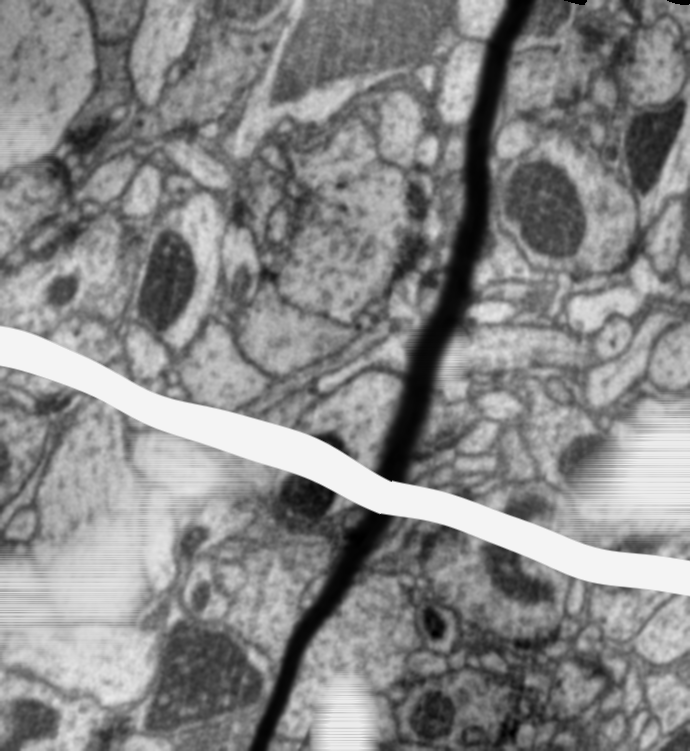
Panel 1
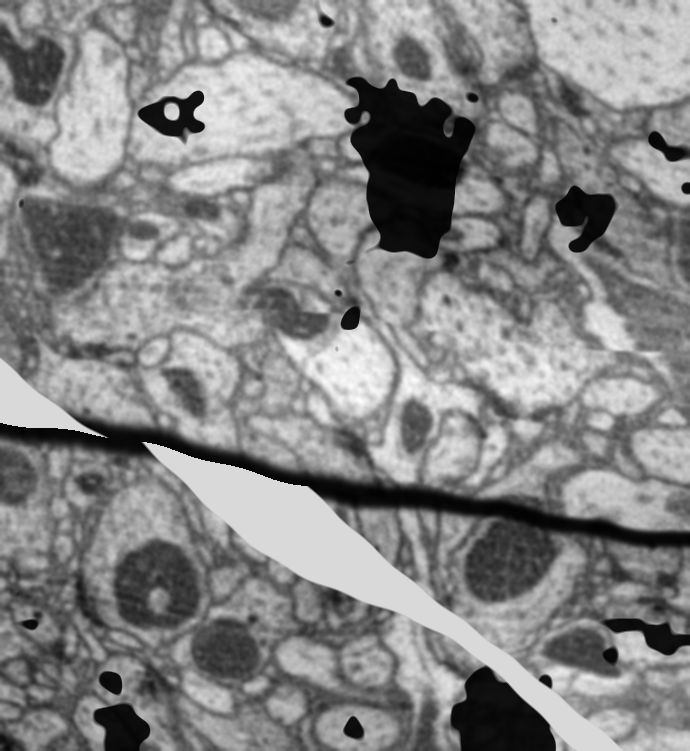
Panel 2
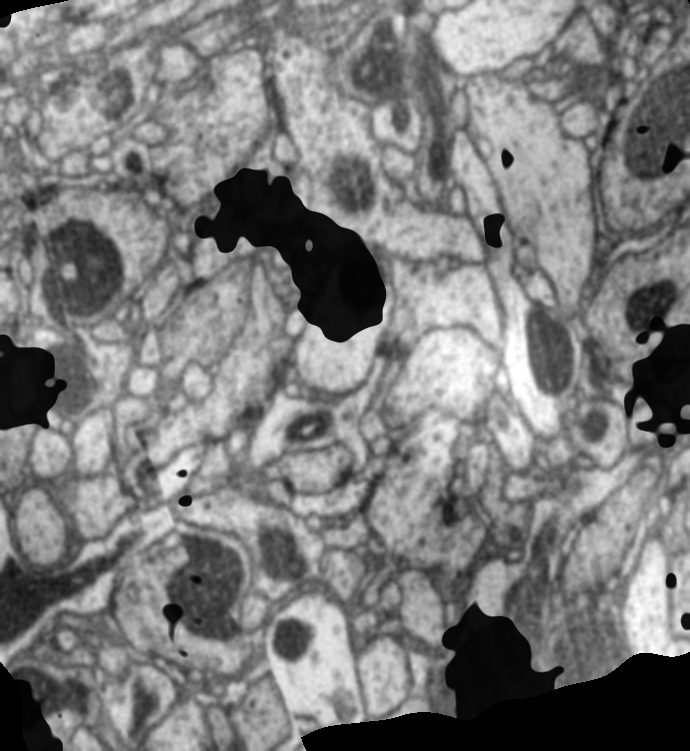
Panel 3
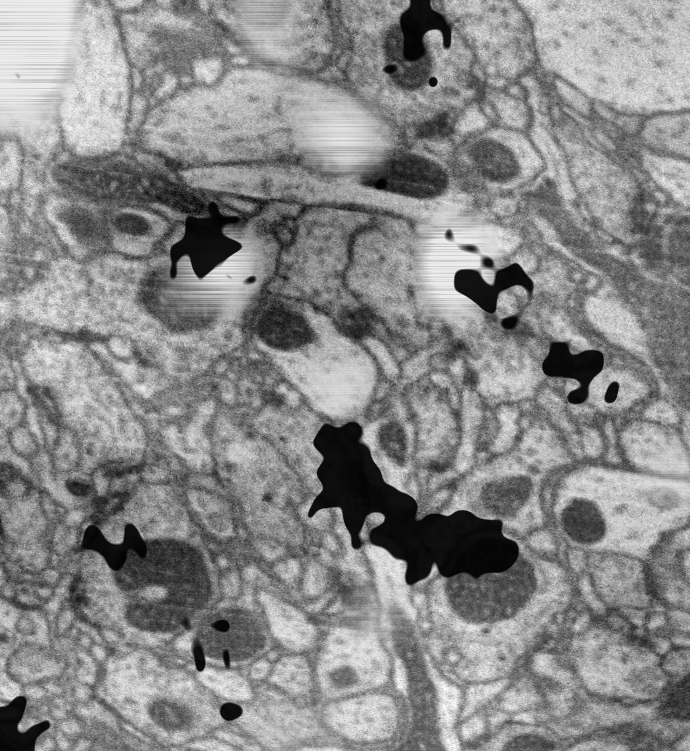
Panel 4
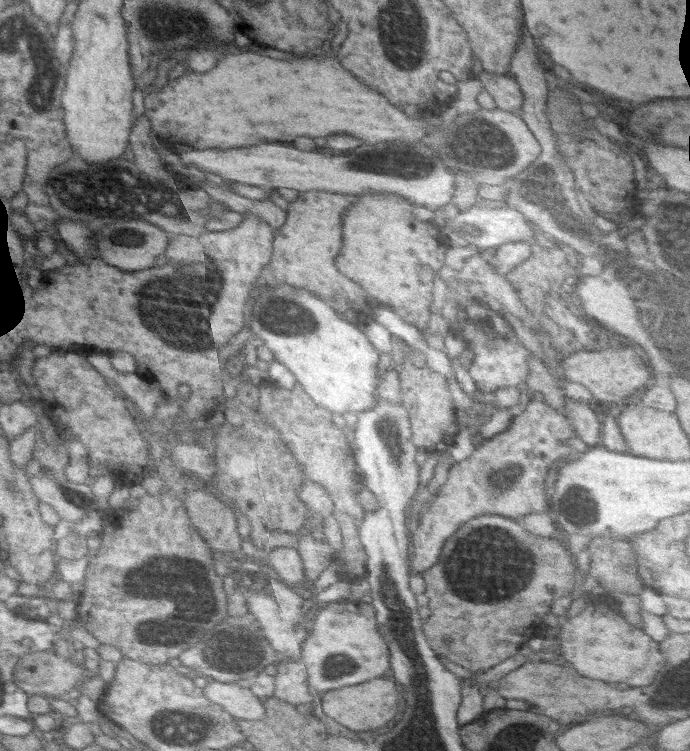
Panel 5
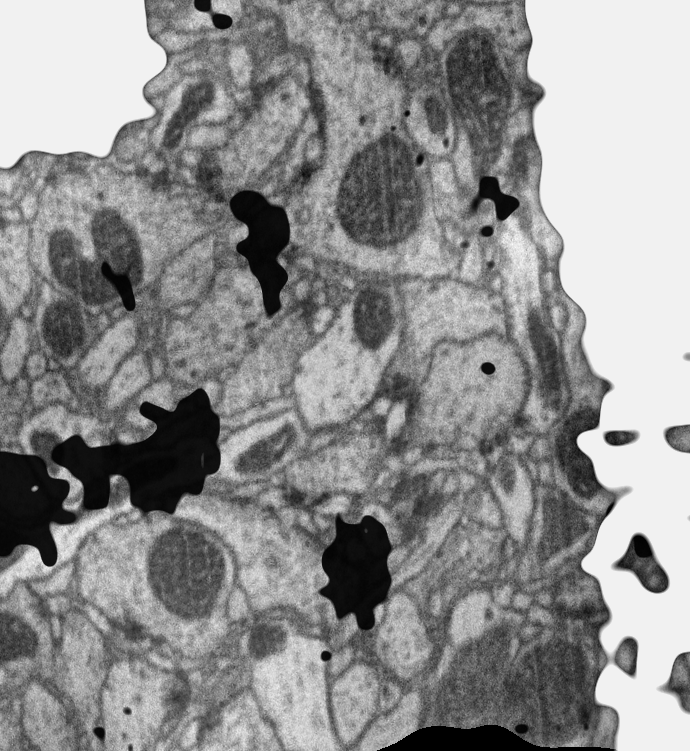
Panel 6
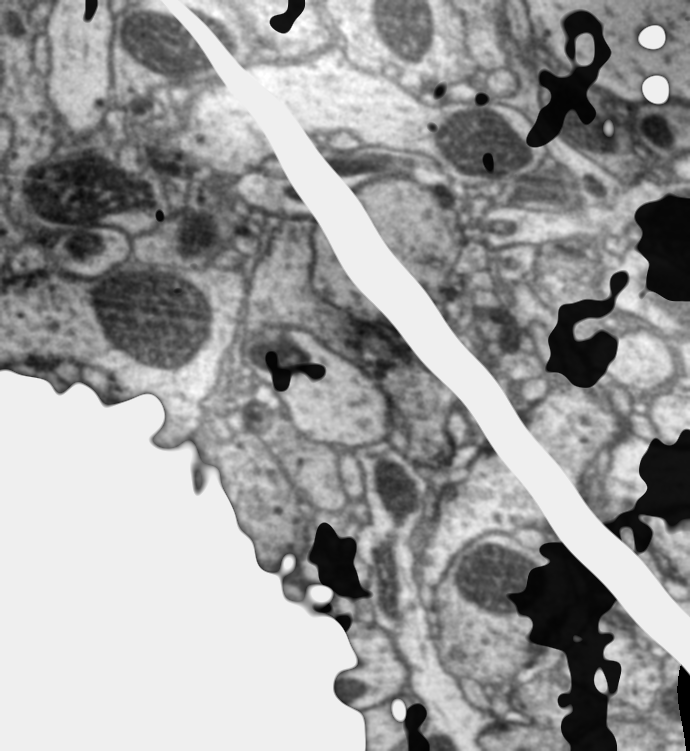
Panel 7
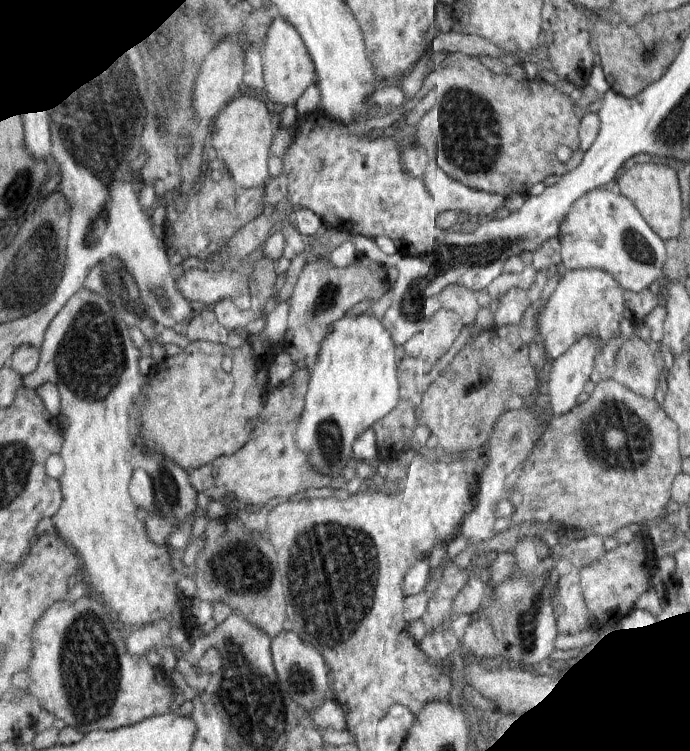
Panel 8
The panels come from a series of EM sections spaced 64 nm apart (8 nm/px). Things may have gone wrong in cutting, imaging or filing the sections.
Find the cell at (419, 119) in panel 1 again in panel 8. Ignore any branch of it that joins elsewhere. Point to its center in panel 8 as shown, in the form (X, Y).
(244, 130)

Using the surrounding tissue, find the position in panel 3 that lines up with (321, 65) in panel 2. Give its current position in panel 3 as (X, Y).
(601, 228)

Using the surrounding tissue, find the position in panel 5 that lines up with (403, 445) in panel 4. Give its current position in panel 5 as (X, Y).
(399, 431)

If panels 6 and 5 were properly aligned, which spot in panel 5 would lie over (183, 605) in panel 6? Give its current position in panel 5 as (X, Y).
(523, 576)

